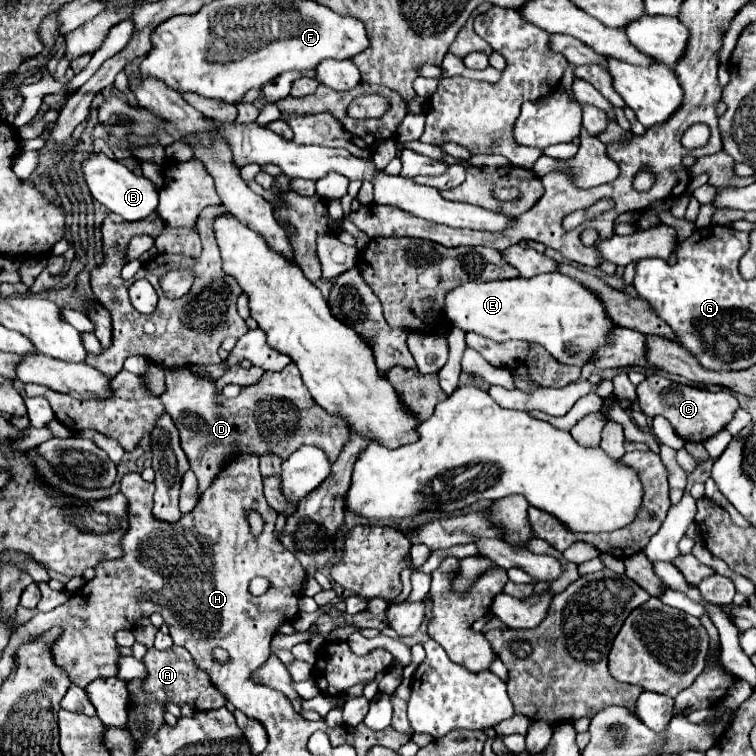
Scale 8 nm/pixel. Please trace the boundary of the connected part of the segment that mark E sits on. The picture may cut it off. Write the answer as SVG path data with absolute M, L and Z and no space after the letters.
M558 272L532 278L460 284L446 294L444 316L450 326L464 332L476 332L494 342L524 340L540 344L558 362L576 366L590 362L594 350L606 342L606 334L614 326L602 302L590 290Z

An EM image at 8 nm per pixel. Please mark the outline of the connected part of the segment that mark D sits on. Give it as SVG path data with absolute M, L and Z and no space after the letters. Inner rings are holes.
M294 362L286 370L274 374L266 398L260 398L258 384L252 384L244 386L232 400L218 392L212 380L196 378L188 368L172 368L166 370L166 390L160 400L180 432L182 450L188 456L190 470L198 478L200 492L214 482L226 464L242 454L264 456L266 452L274 452L282 460L288 460L300 446L314 444L326 450L330 462L334 462L348 440L346 420L338 420L338 416L330 416L330 412L314 404ZM262 400L264 408L260 404Z

